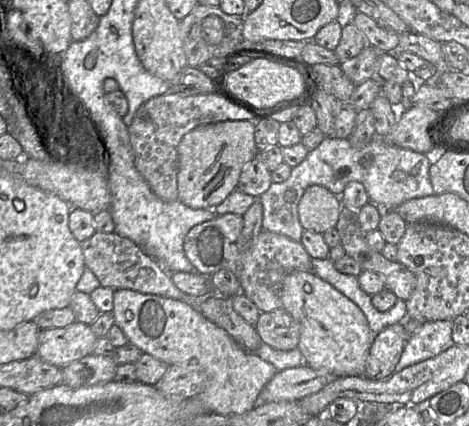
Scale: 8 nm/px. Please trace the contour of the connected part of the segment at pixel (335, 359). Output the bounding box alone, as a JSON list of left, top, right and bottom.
[281,271,374,377]

